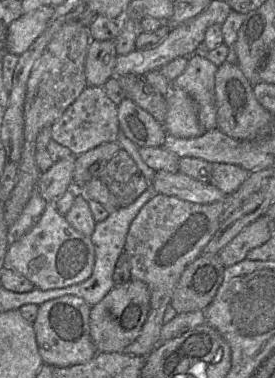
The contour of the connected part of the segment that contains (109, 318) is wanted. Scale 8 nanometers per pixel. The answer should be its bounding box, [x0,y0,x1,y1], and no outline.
[90,279,150,353]

